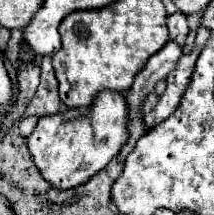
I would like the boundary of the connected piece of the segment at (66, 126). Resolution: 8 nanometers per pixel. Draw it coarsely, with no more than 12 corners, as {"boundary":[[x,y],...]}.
{"boundary":[[125,97],[41,117],[27,137],[43,179],[87,183],[127,141]]}

